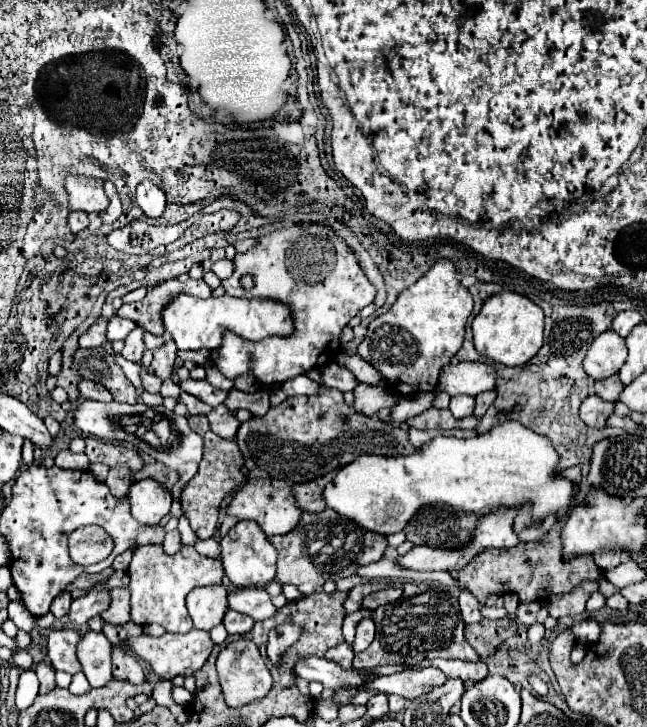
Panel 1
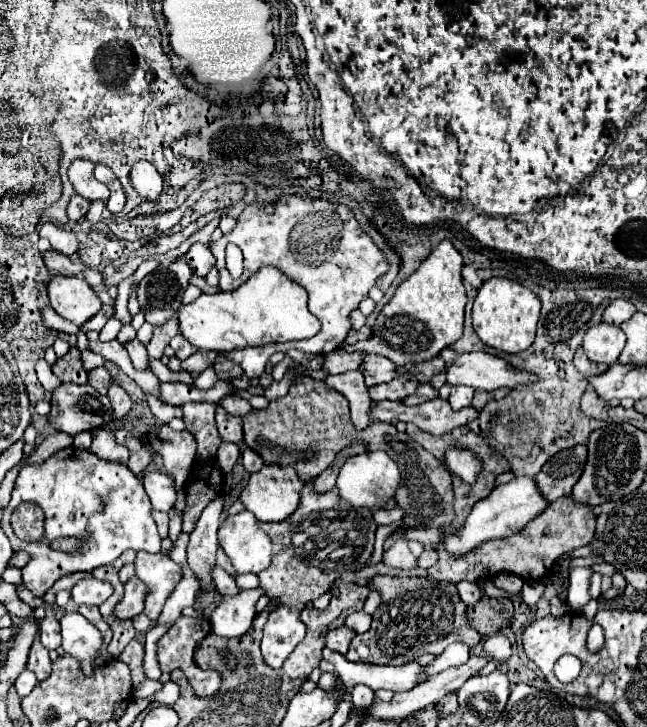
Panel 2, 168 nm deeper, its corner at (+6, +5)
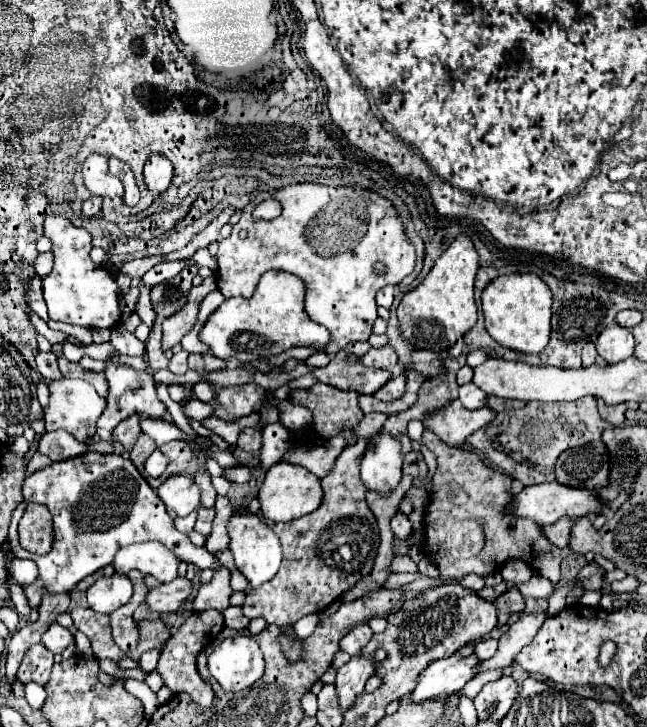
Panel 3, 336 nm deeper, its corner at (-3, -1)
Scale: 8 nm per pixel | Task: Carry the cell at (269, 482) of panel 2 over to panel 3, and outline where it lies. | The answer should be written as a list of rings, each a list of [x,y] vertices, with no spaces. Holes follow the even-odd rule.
[[[279,461],[273,467],[269,467],[267,477],[259,489],[259,499],[261,499],[261,511],[265,519],[289,521],[289,519],[297,519],[301,515],[313,513],[323,501],[323,487],[321,487],[319,477],[307,471],[305,467]]]

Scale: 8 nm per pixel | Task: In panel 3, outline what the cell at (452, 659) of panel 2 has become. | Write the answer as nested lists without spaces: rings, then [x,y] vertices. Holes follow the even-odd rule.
[[[485,639],[475,645],[475,655],[479,659],[491,659],[497,651],[497,639]]]

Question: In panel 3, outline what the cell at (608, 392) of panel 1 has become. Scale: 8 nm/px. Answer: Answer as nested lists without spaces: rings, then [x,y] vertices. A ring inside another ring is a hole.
[[[585,343],[583,345],[583,365],[597,365],[599,363],[599,355],[595,351],[595,345],[593,343]]]

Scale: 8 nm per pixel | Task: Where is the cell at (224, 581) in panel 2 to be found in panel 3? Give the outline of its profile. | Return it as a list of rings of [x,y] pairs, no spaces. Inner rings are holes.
[[[85,453],[77,459],[51,463],[23,481],[25,503],[17,507],[9,527],[11,549],[17,557],[31,559],[39,567],[39,577],[47,591],[71,591],[81,579],[97,569],[113,563],[121,547],[141,541],[161,541],[171,551],[177,551],[185,563],[199,569],[219,569],[221,563],[205,547],[195,547],[189,537],[177,531],[173,517],[167,513],[159,495],[149,487],[131,459],[123,455]],[[27,503],[45,505],[53,515],[53,547],[45,555],[29,553],[20,545],[18,525]]]

